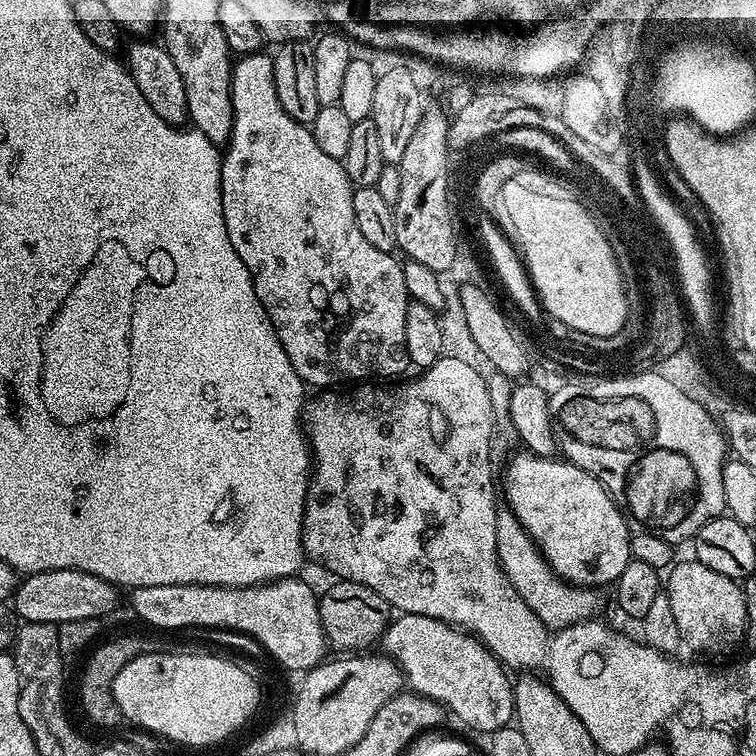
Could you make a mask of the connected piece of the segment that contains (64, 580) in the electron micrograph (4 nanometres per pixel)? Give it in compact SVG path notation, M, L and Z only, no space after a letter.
M77 568L46 570L25 575L17 583L16 595L12 597L10 604L21 621L59 626L82 618L105 618L104 616L110 615L116 608L116 592L118 593L117 585L111 584L109 580Z

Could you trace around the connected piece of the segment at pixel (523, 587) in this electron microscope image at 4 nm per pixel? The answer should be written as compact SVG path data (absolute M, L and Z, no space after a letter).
M500 510L496 513L496 545L498 546L500 564L504 568L505 574L510 578L514 590L518 590L518 594L524 599L526 606L530 606L530 610L534 610L534 614L538 614L540 621L549 630L569 628L572 624L579 624L581 620L591 620L599 613L596 612L600 608L600 600L596 597L597 593L593 589L582 588L575 584L569 584L567 580L563 580L548 565L548 561L540 553L540 548L532 541L530 534L520 524L518 518L511 510Z

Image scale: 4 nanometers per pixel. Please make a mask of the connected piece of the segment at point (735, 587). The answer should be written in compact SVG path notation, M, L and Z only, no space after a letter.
M695 558L684 560L681 564L673 563L668 574L666 591L674 609L674 619L678 621L680 639L685 645L689 644L696 652L728 652L745 643L748 631L746 602L743 587L737 581L726 578L726 574L718 574L718 570L710 570L710 566L702 566L702 562Z

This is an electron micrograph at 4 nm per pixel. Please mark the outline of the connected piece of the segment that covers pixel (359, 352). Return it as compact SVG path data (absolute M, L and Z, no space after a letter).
M261 50L261 51L258 51L258 52L250 52L250 53L247 53L247 54L244 54L244 55L241 55L241 56L240 56L240 57L239 57L239 59L237 59L237 60L236 60L236 61L235 61L235 63L233 63L233 66L232 66L232 133L231 133L231 134L230 134L230 138L229 138L229 139L228 139L228 143L227 143L227 145L226 145L226 147L225 147L225 148L224 148L224 149L223 149L223 152L222 152L222 159L221 159L221 161L220 161L220 197L221 197L221 198L222 198L222 214L223 214L223 215L224 215L224 225L225 225L225 226L226 226L226 234L230 234L230 242L231 242L231 243L232 243L232 245L233 245L233 246L234 246L234 250L238 250L238 258L242 258L242 262L243 262L243 263L244 263L244 265L245 265L245 266L246 266L246 270L250 270L250 274L251 274L251 275L252 275L252 285L253 285L253 286L254 286L254 290L255 290L255 291L256 291L256 297L257 297L257 298L258 298L258 299L260 299L260 301L261 301L261 302L262 302L262 306L263 306L263 307L264 307L264 309L265 309L265 310L266 310L266 314L267 314L267 315L268 315L268 317L269 317L269 318L270 318L270 322L271 322L271 323L272 323L272 325L273 325L273 326L274 326L274 330L275 330L275 331L276 331L276 333L277 333L277 334L278 334L278 342L282 342L282 350L286 350L286 358L290 358L290 366L294 366L294 370L295 370L295 371L296 371L296 372L297 372L297 373L298 373L298 375L299 375L299 376L300 376L300 378L301 378L301 380L303 380L303 381L304 381L304 383L305 383L305 385L308 385L308 386L312 386L312 384L317 384L317 386L318 386L318 387L317 387L317 389L320 389L320 390L324 390L324 389L327 389L327 388L328 388L328 387L329 387L329 386L340 386L340 385L343 385L343 384L340 384L340 383L342 383L342 382L343 382L343 380L352 380L352 381L348 381L348 382L372 382L372 381L375 381L375 380L376 380L376 379L377 379L377 378L384 378L384 377L380 377L380 376L396 376L396 377L392 377L392 378L400 378L400 377L403 377L403 376L404 376L404 375L405 375L405 373L404 373L404 374L403 374L403 372L404 372L404 371L406 371L406 370L407 370L407 368L410 368L410 361L409 361L409 358L408 358L408 351L407 351L407 350L406 350L406 306L407 306L407 305L408 305L408 303L410 303L410 297L409 297L409 295L408 295L408 291L407 291L407 290L406 290L406 278L405 278L405 277L404 277L404 265L403 265L403 263L401 263L401 261L400 261L400 260L399 260L399 259L398 259L398 260L397 260L397 261L396 261L396 260L395 260L395 259L396 259L396 258L397 258L397 257L396 257L396 256L395 256L395 255L393 255L393 253L390 253L390 252L383 252L383 251L382 251L382 250L378 250L378 249L377 249L377 248L375 248L375 246L370 246L370 242L366 242L366 238L362 238L362 233L361 233L361 232L359 232L359 230L358 230L358 222L357 222L357 221L356 221L356 219L354 219L354 198L353 198L353 197L352 197L352 194L353 194L353 191L354 191L354 186L353 186L353 185L352 185L352 183L351 183L351 182L349 182L349 181L348 181L348 176L347 176L347 174L346 174L346 173L344 173L344 166L343 166L343 163L341 163L341 161L339 161L339 160L335 160L335 159L334 159L334 158L330 158L330 154L325 154L325 153L324 153L324 151L322 151L322 150L321 150L321 148L320 148L320 147L318 147L318 142L314 142L314 138L313 138L313 137L312 137L312 129L311 129L311 127L309 127L309 125L306 125L306 124L299 124L299 123L298 123L298 122L294 122L294 118L290 118L290 114L286 114L286 113L285 113L285 112L284 112L284 111L283 111L283 110L282 110L282 102L278 102L278 94L277 94L277 93L276 93L276 87L275 87L275 86L274 86L274 66L273 66L273 65L272 65L272 56L271 56L271 55L269 55L269 53L267 53L267 54L266 54L266 52L267 52L267 51L264 51L264 50Z

